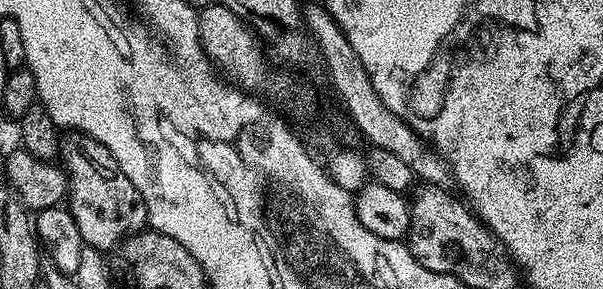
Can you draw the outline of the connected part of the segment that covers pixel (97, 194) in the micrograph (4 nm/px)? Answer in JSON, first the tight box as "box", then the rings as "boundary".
{"box":[60,148,147,254],"boundary":[[[70,148],[61,153],[60,164],[66,174],[66,199],[72,218],[76,218],[76,230],[80,230],[80,238],[87,248],[95,248],[104,254],[110,254],[114,247],[121,245],[128,234],[141,232],[147,227],[146,207],[142,195],[132,186],[132,182],[113,167],[101,168],[92,157],[78,148]]]}

